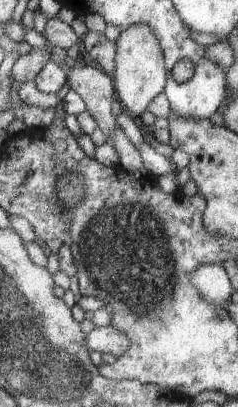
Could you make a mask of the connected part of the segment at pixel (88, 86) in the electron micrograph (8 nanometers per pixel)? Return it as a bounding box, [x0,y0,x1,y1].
[68,66,118,143]

